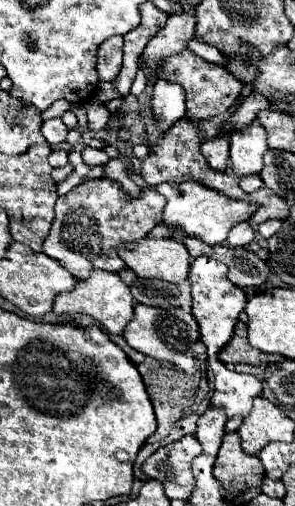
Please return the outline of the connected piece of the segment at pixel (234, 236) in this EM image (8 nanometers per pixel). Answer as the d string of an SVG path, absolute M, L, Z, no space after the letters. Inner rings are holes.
M240 222L240 224L236 224L236 226L230 230L226 242L228 242L230 246L248 246L248 244L254 240L254 236L256 236L254 226L252 226L250 222Z

